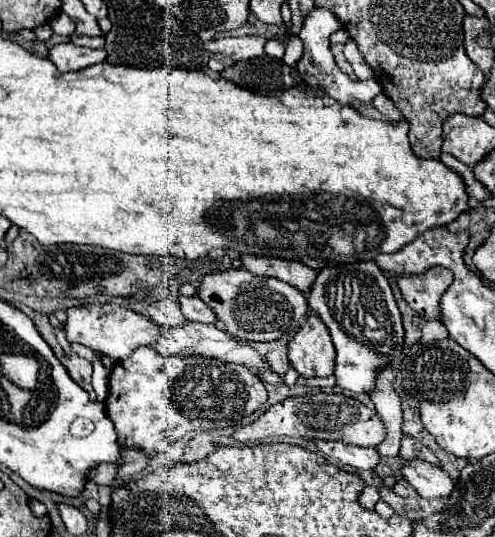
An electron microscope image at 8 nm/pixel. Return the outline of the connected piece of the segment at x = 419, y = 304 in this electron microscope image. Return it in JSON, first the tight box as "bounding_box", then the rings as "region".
{"bounding_box":[397,267,453,321],"region":[[[431,267],[421,275],[403,275],[397,279],[401,295],[407,299],[411,309],[429,321],[441,321],[439,299],[451,283],[453,273],[445,267]]]}

